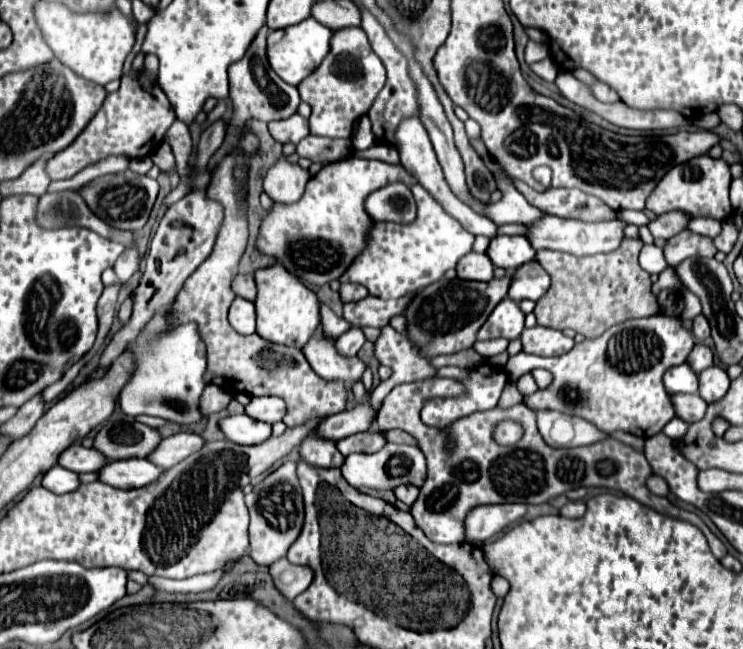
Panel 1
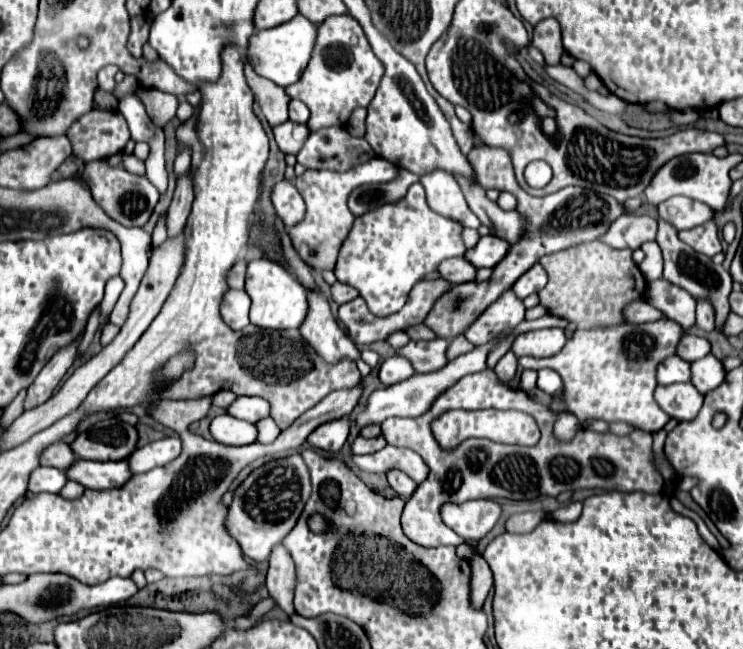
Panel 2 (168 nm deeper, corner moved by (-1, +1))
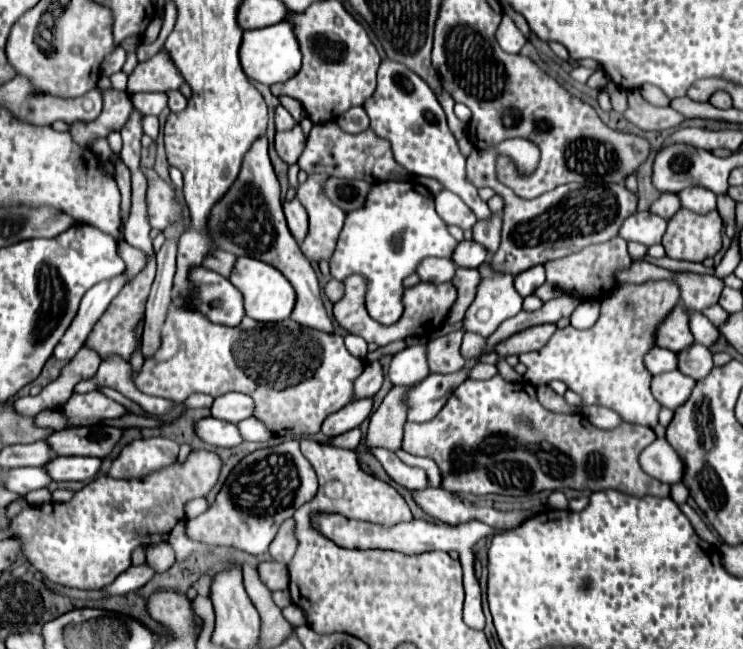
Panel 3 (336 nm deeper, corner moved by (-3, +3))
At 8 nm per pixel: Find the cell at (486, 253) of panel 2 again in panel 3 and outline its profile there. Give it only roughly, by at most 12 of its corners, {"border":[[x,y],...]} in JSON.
{"border":[[462,240],[452,258],[460,268],[478,268],[486,250],[474,240]]}

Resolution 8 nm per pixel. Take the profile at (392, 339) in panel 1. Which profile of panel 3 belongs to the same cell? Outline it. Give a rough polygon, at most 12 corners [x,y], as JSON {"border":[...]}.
{"border":[[458,330],[428,342],[430,372],[458,372]]}

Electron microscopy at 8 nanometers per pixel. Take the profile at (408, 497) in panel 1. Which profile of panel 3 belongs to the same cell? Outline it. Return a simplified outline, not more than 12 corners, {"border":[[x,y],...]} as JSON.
{"border":[[370,448],[386,474],[408,490],[428,486],[422,468],[410,468],[392,450]]}

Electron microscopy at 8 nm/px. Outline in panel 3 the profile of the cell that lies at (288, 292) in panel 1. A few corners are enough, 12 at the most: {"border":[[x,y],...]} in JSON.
{"border":[[240,256],[228,278],[246,316],[280,322],[294,288],[274,266]]}

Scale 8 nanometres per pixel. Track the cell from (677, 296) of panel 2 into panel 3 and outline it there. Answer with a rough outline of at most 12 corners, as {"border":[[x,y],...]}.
{"border":[[690,312],[694,340],[716,344],[718,328],[700,312]]}

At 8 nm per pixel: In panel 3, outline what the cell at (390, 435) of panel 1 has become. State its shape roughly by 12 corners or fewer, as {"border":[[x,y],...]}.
{"border":[[354,428],[342,436],[330,438],[328,444],[336,448],[354,450],[362,438]]}

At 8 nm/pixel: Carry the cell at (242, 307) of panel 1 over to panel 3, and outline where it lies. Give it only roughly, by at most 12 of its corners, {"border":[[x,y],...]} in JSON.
{"border":[[202,266],[190,272],[190,304],[224,326],[244,318],[242,294]]}

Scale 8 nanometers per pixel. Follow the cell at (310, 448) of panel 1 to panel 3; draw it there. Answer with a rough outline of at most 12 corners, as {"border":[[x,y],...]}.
{"border":[[372,398],[330,414],[322,432],[332,438],[358,428],[372,412]]}

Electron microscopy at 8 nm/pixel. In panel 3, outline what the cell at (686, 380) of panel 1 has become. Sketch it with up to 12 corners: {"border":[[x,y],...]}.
{"border":[[652,348],[644,360],[650,374],[678,370],[676,354]]}

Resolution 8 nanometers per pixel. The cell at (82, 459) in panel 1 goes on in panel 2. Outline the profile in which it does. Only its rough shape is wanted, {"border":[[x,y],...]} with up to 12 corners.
{"border":[[70,444],[44,450],[42,466],[66,472],[78,458]]}

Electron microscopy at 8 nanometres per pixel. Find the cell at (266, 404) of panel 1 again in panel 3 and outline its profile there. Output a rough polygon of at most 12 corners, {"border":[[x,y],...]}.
{"border":[[228,392],[214,398],[210,416],[238,424],[250,418],[250,396]]}

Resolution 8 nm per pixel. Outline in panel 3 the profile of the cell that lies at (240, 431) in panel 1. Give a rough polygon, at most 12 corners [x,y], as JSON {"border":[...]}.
{"border":[[202,418],[196,436],[210,444],[232,448],[242,442],[236,424]]}

